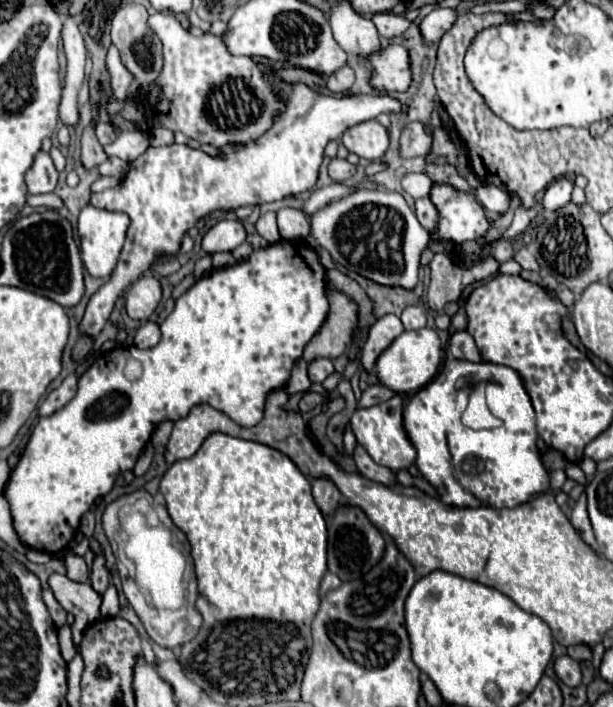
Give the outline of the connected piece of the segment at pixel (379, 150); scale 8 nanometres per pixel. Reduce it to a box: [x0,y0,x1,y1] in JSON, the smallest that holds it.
[342,120,388,160]

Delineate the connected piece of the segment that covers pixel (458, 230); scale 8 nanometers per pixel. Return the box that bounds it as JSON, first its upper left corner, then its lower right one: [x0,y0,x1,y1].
[430,184,490,240]

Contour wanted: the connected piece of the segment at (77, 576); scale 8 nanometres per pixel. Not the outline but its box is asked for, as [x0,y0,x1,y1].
[62,550,88,582]

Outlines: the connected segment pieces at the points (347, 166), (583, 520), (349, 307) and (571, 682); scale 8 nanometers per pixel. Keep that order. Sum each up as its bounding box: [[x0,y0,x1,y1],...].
[[328,158,356,182],[572,492,596,544],[304,290,358,360],[554,656,582,688]]

